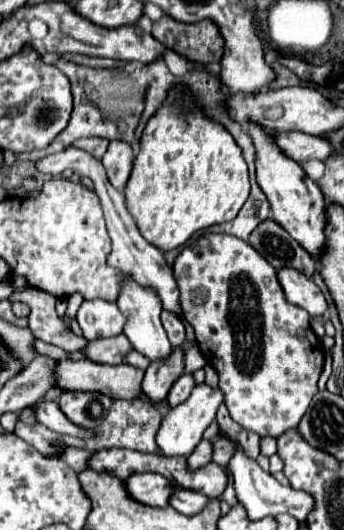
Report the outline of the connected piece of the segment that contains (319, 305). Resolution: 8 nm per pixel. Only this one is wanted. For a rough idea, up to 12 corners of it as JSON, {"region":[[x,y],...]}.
{"region":[[278,270],[286,300],[310,316],[322,316],[328,302],[306,274]]}

